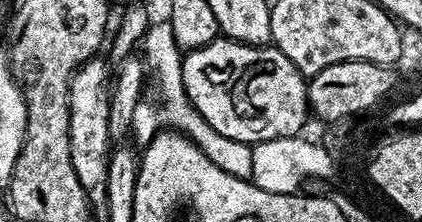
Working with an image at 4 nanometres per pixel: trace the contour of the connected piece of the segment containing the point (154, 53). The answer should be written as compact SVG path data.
M171 22L149 24L141 41L141 52L144 61L149 63L150 69L152 66L155 72L155 94L151 99L148 97L139 100L137 106L134 107L130 131L134 149L139 152L146 149L149 140L162 128L175 129L183 133L184 136L190 137L201 152L225 173L233 174L234 177L250 179L253 168L252 147L245 143L234 142L233 139L218 134L209 126L209 122L202 118L187 96L183 80L184 55L176 39L173 38Z

